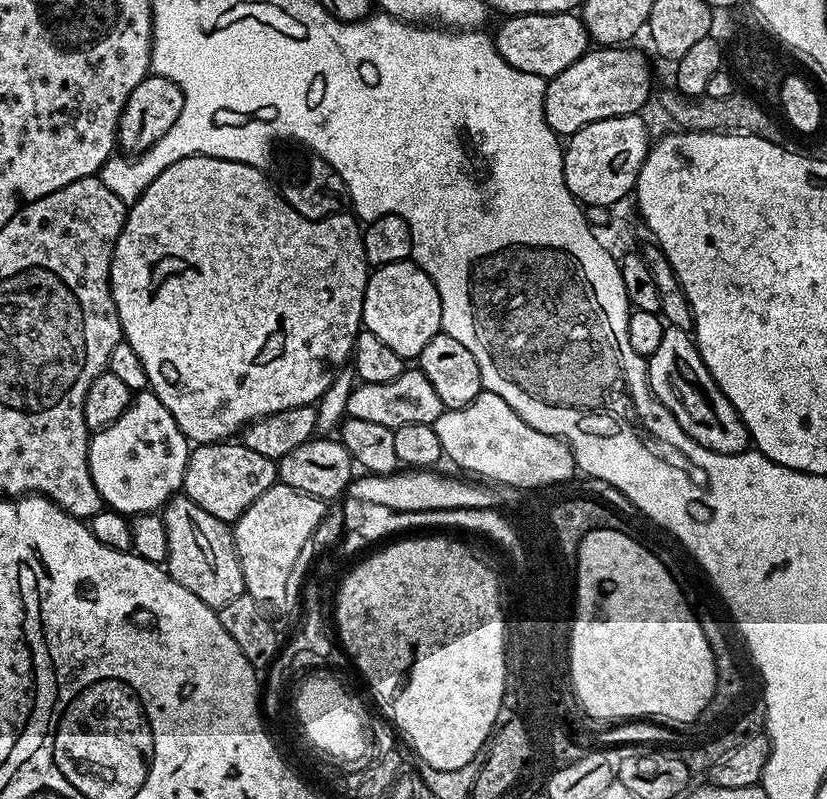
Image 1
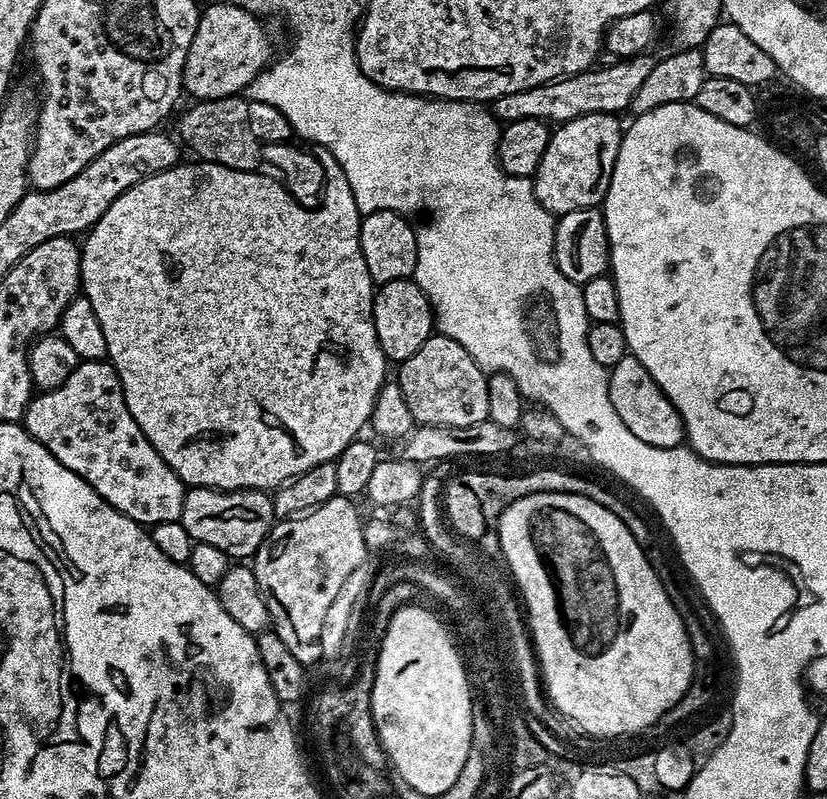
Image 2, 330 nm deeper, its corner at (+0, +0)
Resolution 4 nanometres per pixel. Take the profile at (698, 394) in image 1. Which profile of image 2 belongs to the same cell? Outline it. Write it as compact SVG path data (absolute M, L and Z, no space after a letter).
M629 354L610 369L608 393L614 411L618 413L618 418L622 418L626 430L642 438L642 442L659 448L678 448L685 443L684 424L680 421L678 410L654 382L654 378L650 378L646 366L642 366L638 358Z

